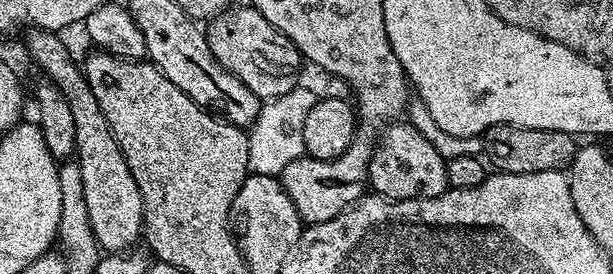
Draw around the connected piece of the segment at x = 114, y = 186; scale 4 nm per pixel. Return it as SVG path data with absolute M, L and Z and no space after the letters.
M33 29L29 33L26 44L33 62L58 86L58 90L62 90L74 114L75 159L82 170L82 191L86 194L86 211L90 214L94 238L105 253L131 249L145 229L144 203L138 182L134 182L134 174L130 174L130 166L126 166L126 158L122 158L122 150L110 130L110 122L106 122L106 114L102 114L94 90L90 90L81 65L72 61L62 36L44 29Z

